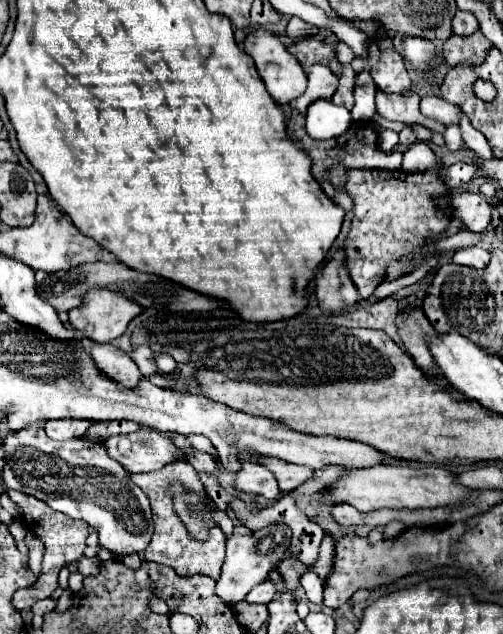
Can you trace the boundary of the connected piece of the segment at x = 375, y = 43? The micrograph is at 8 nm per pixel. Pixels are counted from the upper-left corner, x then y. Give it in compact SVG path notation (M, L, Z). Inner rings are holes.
M389 36L371 38L367 44L367 56L357 56L351 66L355 72L359 72L359 68L369 68L377 88L385 94L411 90L411 76Z

